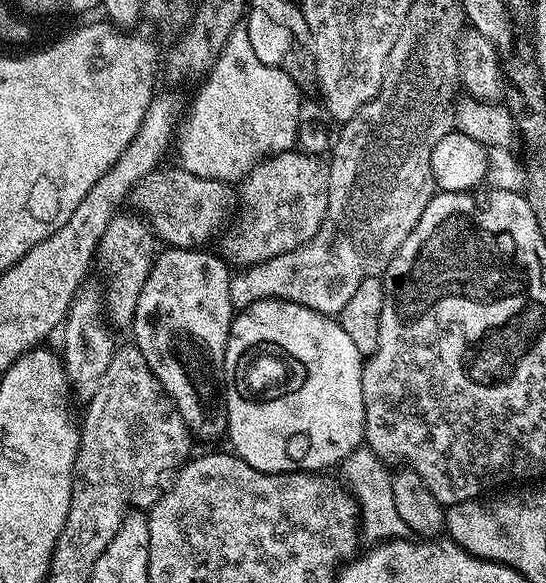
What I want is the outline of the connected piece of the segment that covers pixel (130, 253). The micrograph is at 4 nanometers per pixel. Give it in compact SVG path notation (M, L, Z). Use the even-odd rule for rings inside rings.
M120 211L105 227L105 235L101 235L97 250L97 265L103 268L107 276L105 289L105 317L108 322L123 327L130 326L135 319L137 299L141 295L141 287L145 287L145 279L153 267L157 256L157 238L155 230L147 224L142 216L131 211Z

